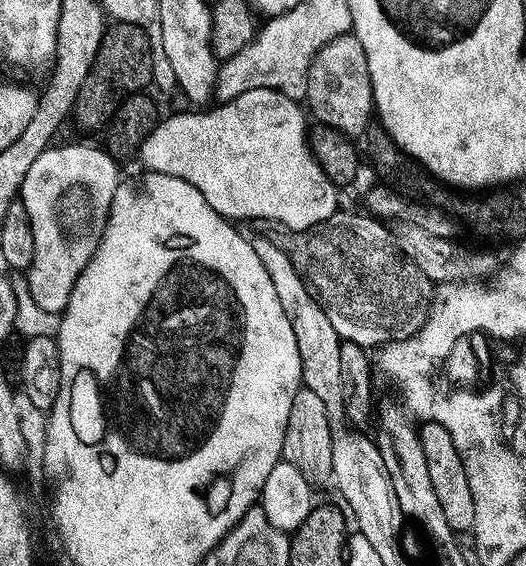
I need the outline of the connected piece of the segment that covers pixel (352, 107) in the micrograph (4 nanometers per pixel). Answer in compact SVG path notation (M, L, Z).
M353 34L333 38L313 58L305 89L306 107L318 123L328 124L348 138L362 137L372 127L375 112L375 91L367 65L365 46Z

